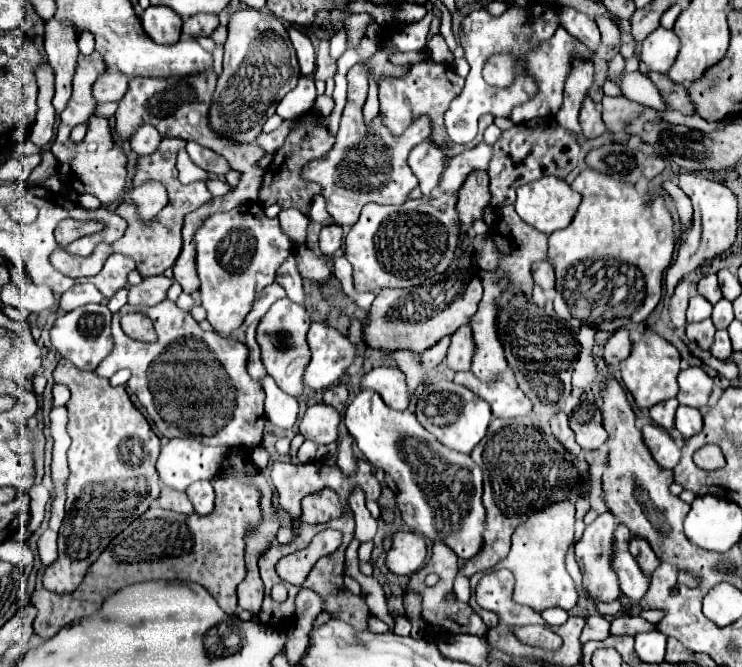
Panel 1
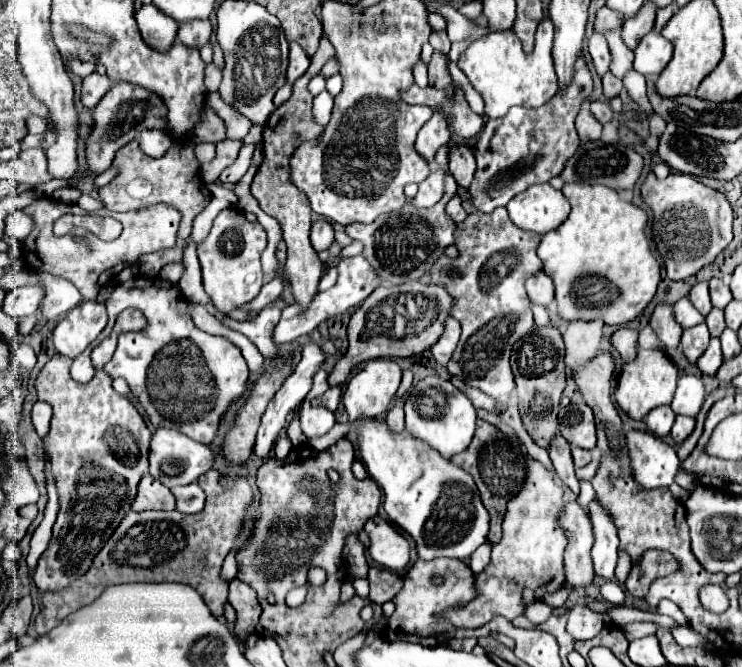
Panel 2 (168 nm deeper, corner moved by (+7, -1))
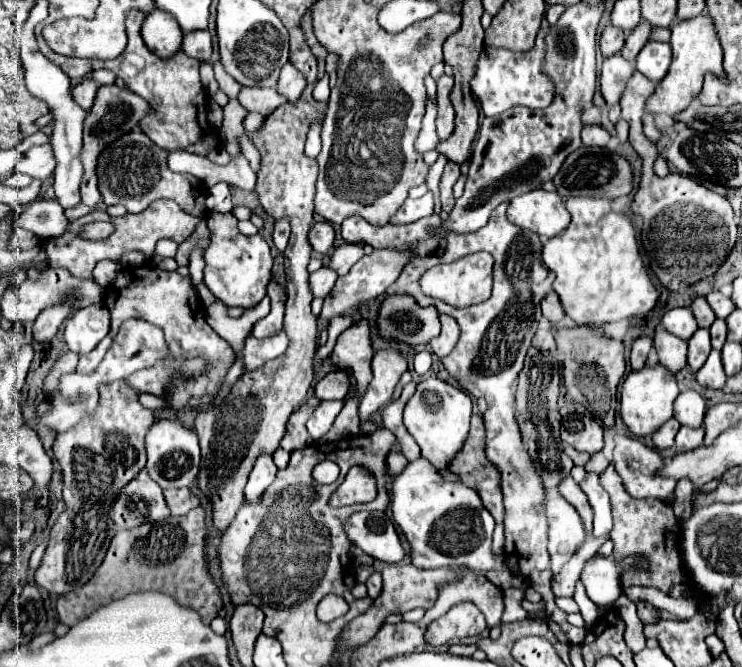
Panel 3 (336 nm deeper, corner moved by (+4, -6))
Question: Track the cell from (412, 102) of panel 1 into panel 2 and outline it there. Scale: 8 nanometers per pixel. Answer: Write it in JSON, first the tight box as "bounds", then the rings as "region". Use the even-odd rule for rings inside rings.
{"bounds":[401,83,483,139],"region":[[[413,83],[409,89],[405,89],[405,93],[401,93],[401,99],[409,105],[427,105],[433,111],[441,111],[447,125],[463,139],[475,137],[483,127],[483,119],[471,111],[459,83],[453,83],[453,93],[431,85],[419,87]]]}

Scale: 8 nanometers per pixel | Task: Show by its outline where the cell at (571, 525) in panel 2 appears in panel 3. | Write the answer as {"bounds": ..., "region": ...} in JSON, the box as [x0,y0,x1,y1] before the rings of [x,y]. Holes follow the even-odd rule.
{"bounds":[546,496,586,572],"region":[[[548,496],[546,500],[546,518],[548,518],[548,552],[552,560],[552,572],[560,572],[562,564],[570,560],[576,548],[584,542],[586,530],[578,512],[568,506],[562,496]]]}

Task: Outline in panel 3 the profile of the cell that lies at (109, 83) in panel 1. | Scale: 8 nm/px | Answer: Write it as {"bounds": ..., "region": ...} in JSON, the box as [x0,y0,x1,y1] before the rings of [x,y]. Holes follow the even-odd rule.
{"bounds":[72,78,98,112],"region":[[[84,78],[80,84],[74,86],[72,90],[72,96],[76,98],[78,106],[84,108],[86,112],[92,108],[92,102],[94,102],[94,96],[96,96],[96,90],[98,90],[98,84],[94,80],[88,80]]]}

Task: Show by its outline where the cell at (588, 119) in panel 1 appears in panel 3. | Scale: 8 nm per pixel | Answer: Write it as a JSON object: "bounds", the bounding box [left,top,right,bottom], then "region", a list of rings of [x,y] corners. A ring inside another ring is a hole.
{"bounds":[582,126,610,146],"region":[[[584,126],[582,142],[584,146],[606,146],[610,142],[610,134],[602,126]]]}

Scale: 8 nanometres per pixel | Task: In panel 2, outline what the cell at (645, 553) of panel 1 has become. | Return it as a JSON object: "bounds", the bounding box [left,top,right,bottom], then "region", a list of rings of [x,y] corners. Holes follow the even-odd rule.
{"bounds":[625,551,681,599],"region":[[[647,551],[631,567],[629,577],[625,581],[625,587],[627,587],[627,591],[633,597],[643,599],[653,579],[665,577],[669,573],[675,573],[675,569],[681,569],[681,565],[679,565],[679,561],[671,553],[665,553],[665,551]]]}

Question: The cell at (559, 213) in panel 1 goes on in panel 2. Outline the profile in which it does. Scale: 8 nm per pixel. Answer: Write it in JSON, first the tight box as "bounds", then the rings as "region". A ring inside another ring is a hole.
{"bounds":[507,183,571,235],"region":[[[549,183],[531,185],[507,203],[511,221],[525,231],[545,235],[557,229],[569,215],[571,205],[567,197]]]}

